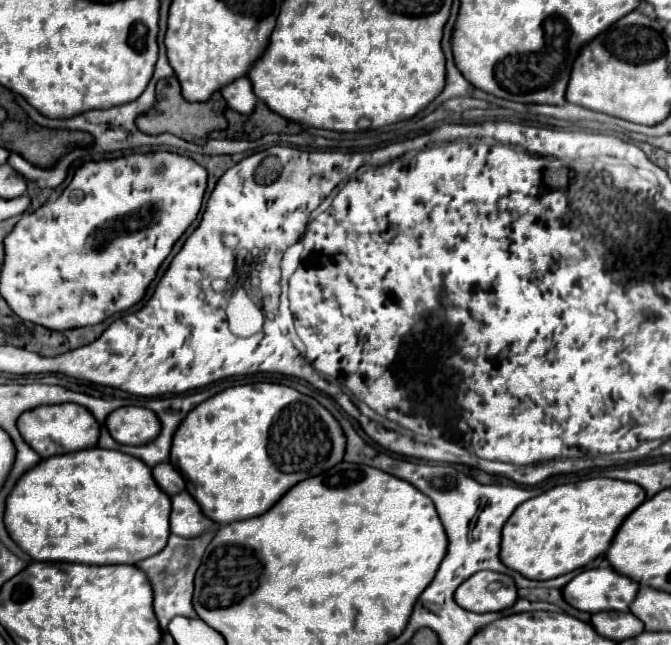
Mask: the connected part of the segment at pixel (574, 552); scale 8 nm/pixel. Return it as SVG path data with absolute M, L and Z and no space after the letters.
M591 478L555 486L541 496L523 502L503 526L501 560L507 568L531 580L549 580L583 568L605 554L623 520L645 502L639 484Z

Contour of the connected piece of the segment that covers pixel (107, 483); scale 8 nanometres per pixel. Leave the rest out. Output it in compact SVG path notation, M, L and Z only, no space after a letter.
M91 448L47 458L23 474L7 498L5 526L9 536L35 562L137 564L165 548L171 536L169 516L171 498L159 488L151 468L143 460L119 450Z

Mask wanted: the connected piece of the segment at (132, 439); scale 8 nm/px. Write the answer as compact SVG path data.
M123 406L107 418L107 428L119 444L139 446L159 436L159 418L149 408Z

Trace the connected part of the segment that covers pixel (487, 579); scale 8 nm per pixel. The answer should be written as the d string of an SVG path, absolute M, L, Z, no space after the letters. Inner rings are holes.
M477 572L467 582L463 582L455 600L461 608L485 614L485 612L501 612L511 608L517 602L517 586L513 578L497 572Z

